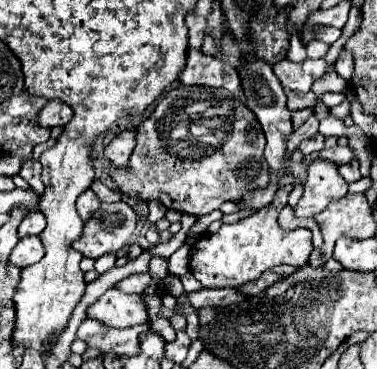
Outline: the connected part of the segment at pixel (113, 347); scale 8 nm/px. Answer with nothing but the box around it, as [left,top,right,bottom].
[78,319,148,353]

